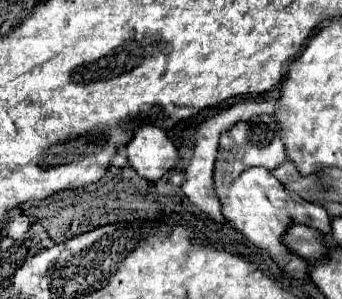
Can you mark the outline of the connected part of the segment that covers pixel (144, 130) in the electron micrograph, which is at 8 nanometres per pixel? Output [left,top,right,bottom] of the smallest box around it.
[127,122,177,180]

